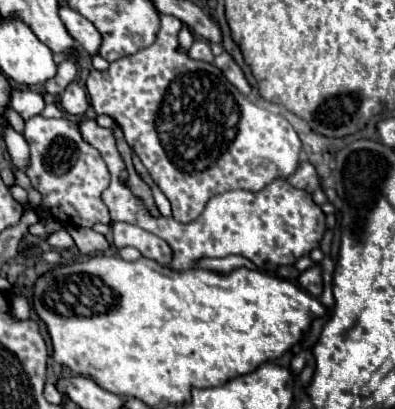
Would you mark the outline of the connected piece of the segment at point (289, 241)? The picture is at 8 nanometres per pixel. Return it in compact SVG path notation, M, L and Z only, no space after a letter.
M95 120L79 122L79 130L83 132L83 138L101 152L111 172L111 184L103 192L103 202L111 212L111 220L135 224L167 240L175 252L175 262L171 264L173 270L187 270L195 260L205 256L223 258L229 254L249 258L259 270L271 270L283 264L295 264L299 258L309 256L311 250L319 248L319 242L325 234L325 214L321 206L309 192L293 188L291 184L287 184L287 180L281 178L259 192L231 190L217 194L207 202L201 216L189 224L179 224L177 220L163 216L151 218L147 214L147 208L131 194L127 186L121 184L121 178L125 178L125 166L117 152L113 132L107 128L99 128Z

